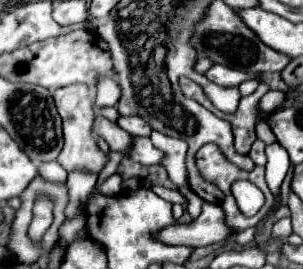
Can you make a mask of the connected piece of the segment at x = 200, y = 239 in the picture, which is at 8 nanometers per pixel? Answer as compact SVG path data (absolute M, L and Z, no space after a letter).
M204 202L202 214L192 220L190 224L172 224L160 232L154 234L154 238L162 244L170 246L188 246L188 248L198 248L198 246L208 246L216 242L224 242L234 234L226 222L224 222L224 212L218 204Z

